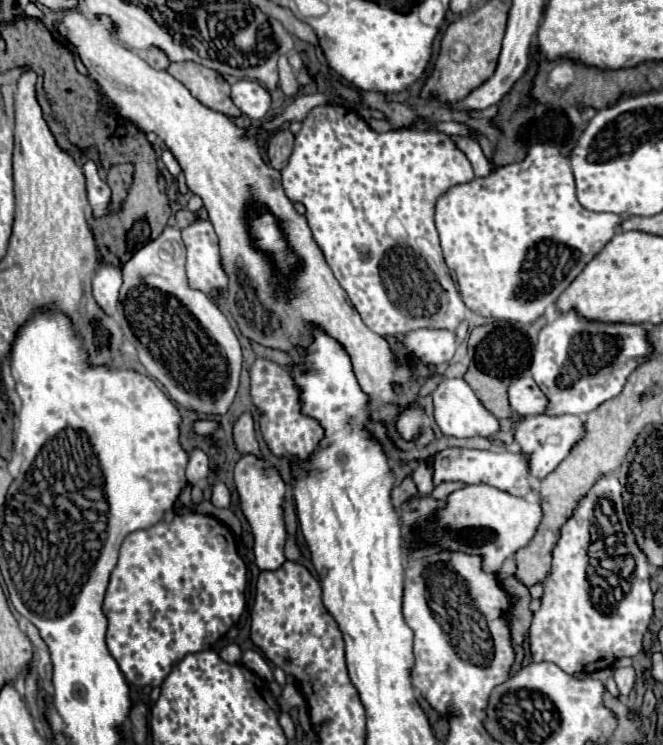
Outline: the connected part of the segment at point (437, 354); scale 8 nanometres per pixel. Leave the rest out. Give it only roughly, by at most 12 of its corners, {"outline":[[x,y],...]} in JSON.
{"outline":[[413,330],[405,338],[413,360],[449,362],[453,330]]}

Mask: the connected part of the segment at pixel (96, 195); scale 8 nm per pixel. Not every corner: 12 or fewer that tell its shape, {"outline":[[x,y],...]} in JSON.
{"outline":[[93,158],[83,164],[87,196],[93,216],[107,212],[111,198],[109,186],[99,178]]}

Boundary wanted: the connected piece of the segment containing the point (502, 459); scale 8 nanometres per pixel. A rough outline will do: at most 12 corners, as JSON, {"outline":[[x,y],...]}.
{"outline":[[447,448],[431,460],[435,484],[489,484],[531,492],[523,452]]}

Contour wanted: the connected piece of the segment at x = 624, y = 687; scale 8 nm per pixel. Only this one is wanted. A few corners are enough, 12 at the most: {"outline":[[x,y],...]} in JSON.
{"outline":[[632,667],[618,668],[613,677],[623,697],[629,697],[635,672]]}

